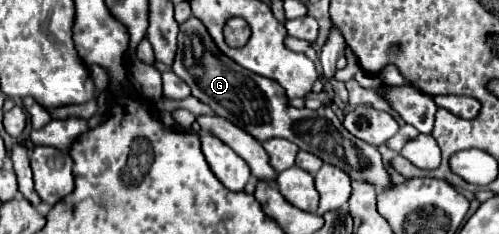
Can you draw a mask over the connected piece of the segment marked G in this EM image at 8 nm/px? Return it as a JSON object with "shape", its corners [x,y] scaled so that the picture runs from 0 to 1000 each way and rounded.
{"shape":[[[383,68],[359,111],[359,214],[347,265],[347,308],[383,376],[383,402],[423,453],[423,470],[515,590],[531,607],[539,590],[571,590],[599,624],[599,641],[623,650],[647,692],[675,709],[703,769],[731,769],[760,803],[784,803],[784,752],[764,684],[764,658],[752,624],[699,573],[683,513],[671,496],[663,453],[643,453],[635,470],[587,462],[575,436],[571,385],[551,342],[499,308],[455,248],[423,171],[411,111]]]}

